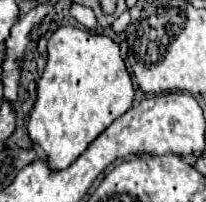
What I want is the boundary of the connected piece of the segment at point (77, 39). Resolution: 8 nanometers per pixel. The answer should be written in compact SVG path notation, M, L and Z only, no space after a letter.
M59 27L47 43L47 67L37 83L37 101L29 117L29 137L41 149L43 161L51 171L67 169L115 119L133 103L133 85L119 53L119 45L109 37L81 31L77 27Z

